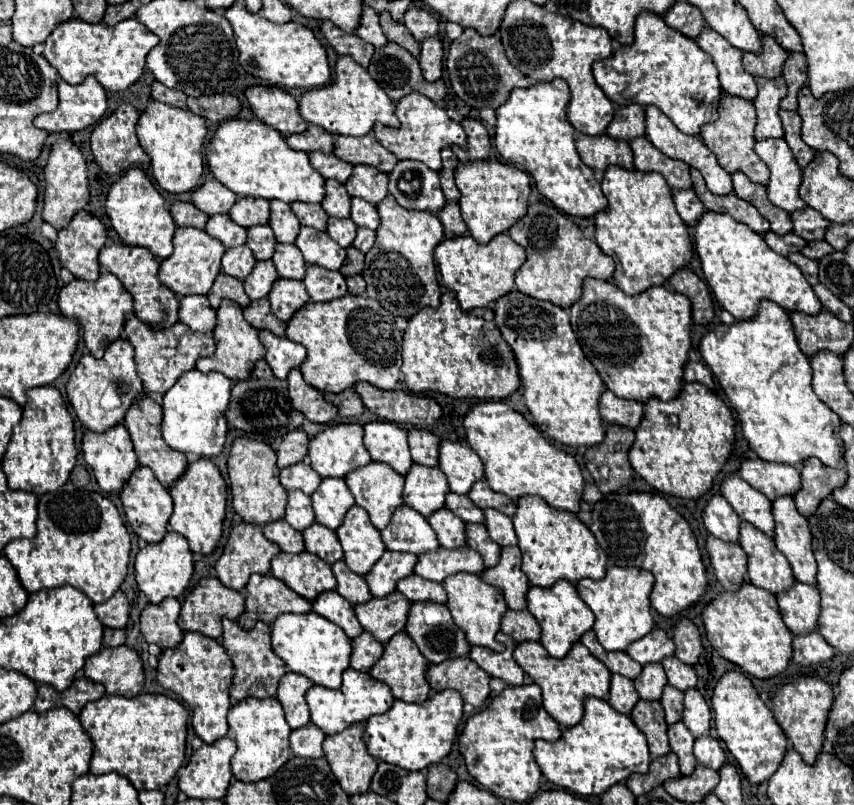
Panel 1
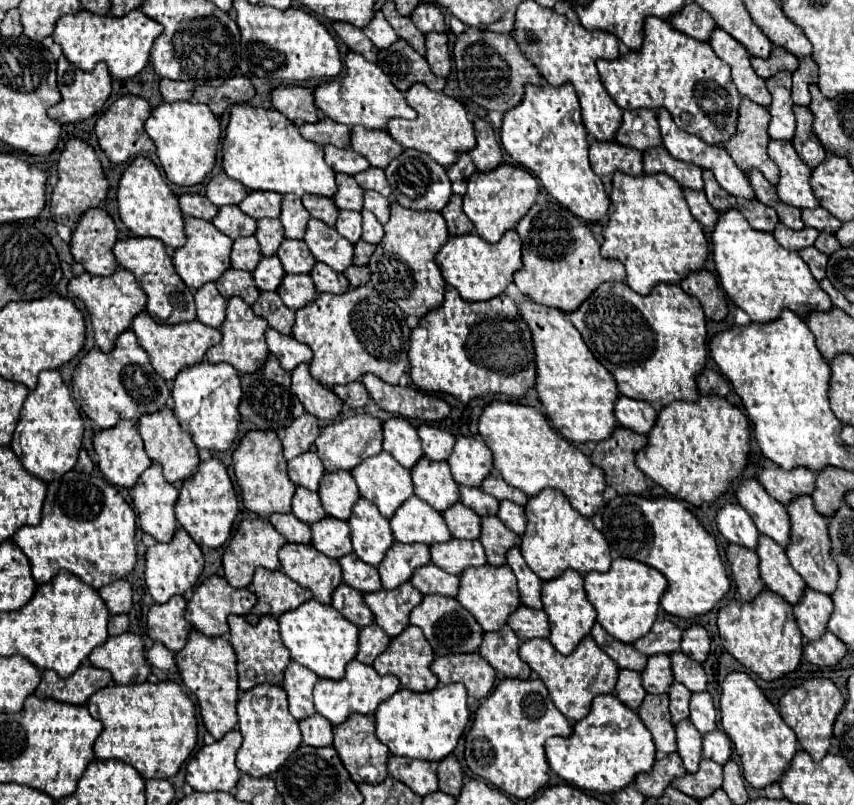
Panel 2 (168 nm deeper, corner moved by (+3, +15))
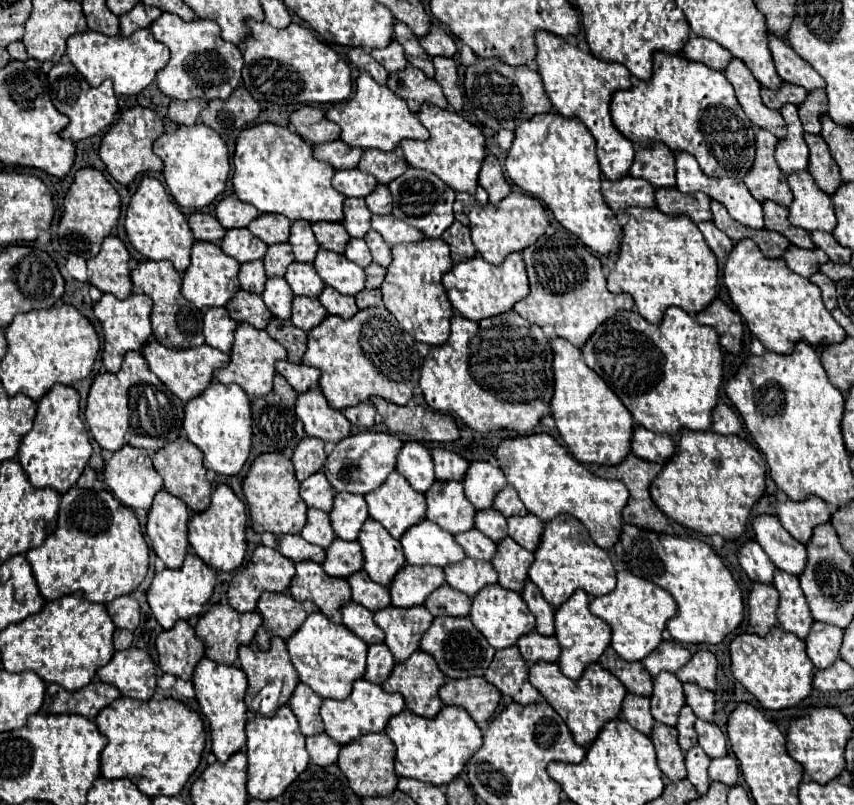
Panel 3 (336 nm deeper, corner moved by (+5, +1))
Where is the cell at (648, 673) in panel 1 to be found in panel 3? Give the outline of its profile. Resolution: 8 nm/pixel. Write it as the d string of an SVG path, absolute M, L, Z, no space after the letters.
M659 673L653 677L653 695L651 695L651 713L655 721L665 725L675 725L679 709L685 705L683 683L675 673Z

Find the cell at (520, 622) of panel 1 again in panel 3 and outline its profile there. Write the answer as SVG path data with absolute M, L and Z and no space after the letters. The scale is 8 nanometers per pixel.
M537 631L521 635L517 641L517 647L527 665L533 665L537 661L555 663L559 659L559 643L555 643L555 637L545 637L545 635L539 635Z

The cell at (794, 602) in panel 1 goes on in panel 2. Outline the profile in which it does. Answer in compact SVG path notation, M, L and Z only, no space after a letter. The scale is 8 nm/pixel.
M805 589L803 601L793 607L797 625L807 641L821 639L821 633L827 631L827 621L833 613L833 601L829 595Z

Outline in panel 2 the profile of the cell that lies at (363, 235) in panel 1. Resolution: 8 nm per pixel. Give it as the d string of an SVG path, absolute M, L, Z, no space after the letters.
M363 209L361 215L363 215L363 241L373 243L373 245L381 243L381 239L383 239L383 225L367 209Z

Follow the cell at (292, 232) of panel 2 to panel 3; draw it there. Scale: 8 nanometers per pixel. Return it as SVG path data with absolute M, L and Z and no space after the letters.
M299 219L291 225L291 235L289 235L289 245L293 247L295 261L311 263L315 259L315 251L319 249L319 243L315 241L315 235L311 231L311 223L305 219Z

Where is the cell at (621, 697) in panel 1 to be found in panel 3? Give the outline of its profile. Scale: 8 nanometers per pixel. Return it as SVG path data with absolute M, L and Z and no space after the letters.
M627 693L627 697L623 699L621 713L631 727L649 735L649 731L653 727L653 717L651 717L651 711L649 711L649 697Z

